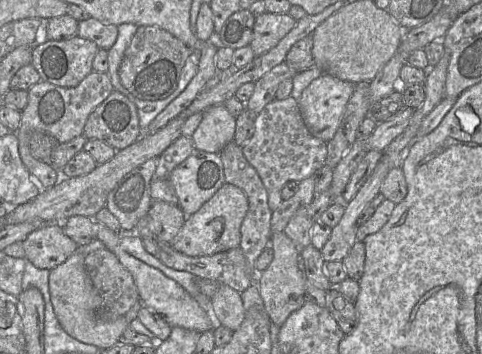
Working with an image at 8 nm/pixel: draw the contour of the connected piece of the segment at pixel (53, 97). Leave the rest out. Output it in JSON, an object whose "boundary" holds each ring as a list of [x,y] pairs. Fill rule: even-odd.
{"boundary":[[[92,71],[77,86],[67,88],[46,81],[39,81],[28,90],[28,103],[21,111],[21,123],[16,131],[19,140],[19,154],[37,184],[42,189],[55,186],[61,179],[60,171],[48,161],[34,158],[29,141],[33,132],[44,132],[57,143],[71,141],[81,135],[90,113],[114,91],[108,73]]]}

